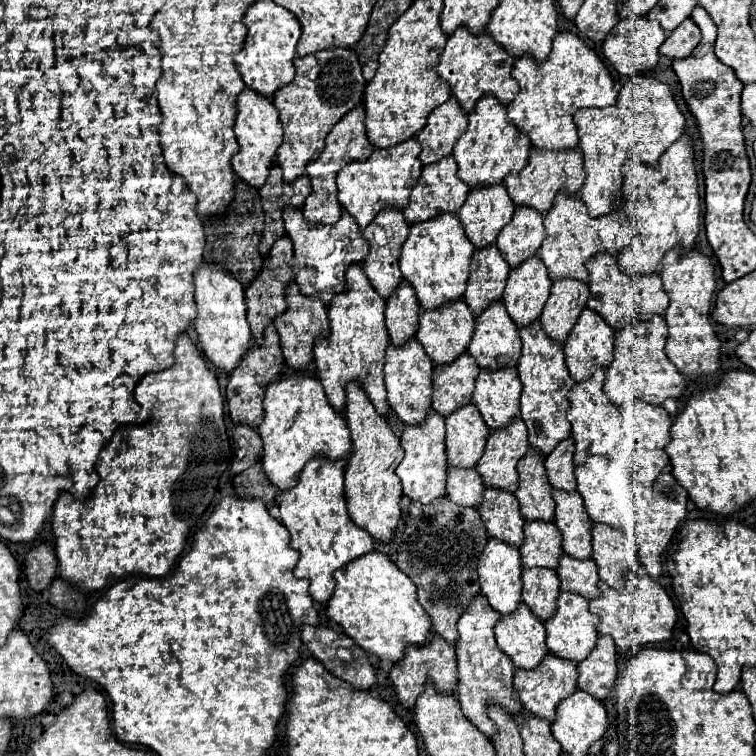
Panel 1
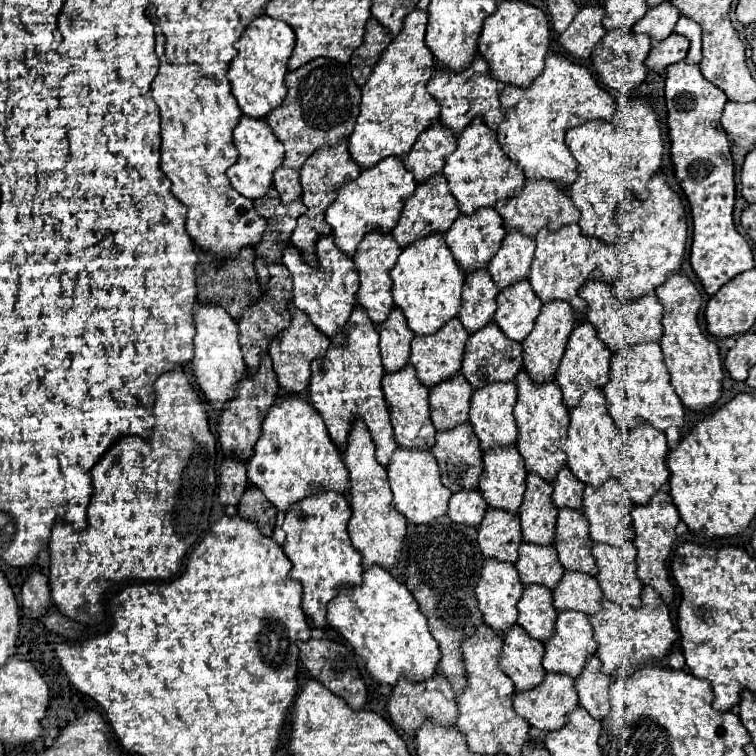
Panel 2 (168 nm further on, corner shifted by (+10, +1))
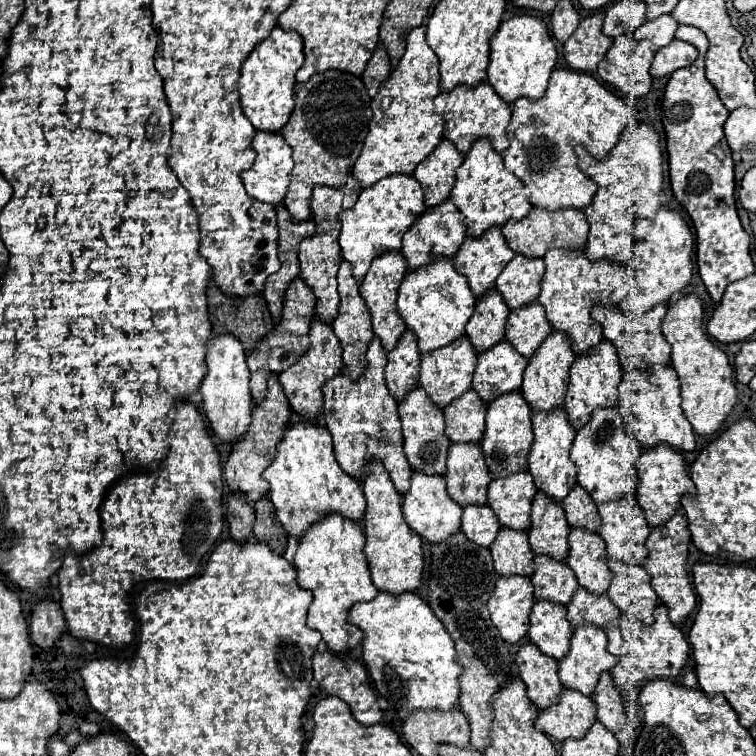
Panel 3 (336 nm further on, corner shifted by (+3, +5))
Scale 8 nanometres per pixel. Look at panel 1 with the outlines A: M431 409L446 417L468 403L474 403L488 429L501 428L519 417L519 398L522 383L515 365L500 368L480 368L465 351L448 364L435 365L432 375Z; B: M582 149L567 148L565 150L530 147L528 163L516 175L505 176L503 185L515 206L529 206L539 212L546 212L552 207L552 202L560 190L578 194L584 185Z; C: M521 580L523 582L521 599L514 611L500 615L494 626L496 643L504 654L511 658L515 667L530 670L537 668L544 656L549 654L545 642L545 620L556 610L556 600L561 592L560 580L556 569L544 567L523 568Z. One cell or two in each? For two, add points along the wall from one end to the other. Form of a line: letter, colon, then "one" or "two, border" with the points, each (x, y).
A: two, border (480, 368), (471, 391), (471, 402)
B: one
C: two, border (522, 603), (525, 603), (544, 622)

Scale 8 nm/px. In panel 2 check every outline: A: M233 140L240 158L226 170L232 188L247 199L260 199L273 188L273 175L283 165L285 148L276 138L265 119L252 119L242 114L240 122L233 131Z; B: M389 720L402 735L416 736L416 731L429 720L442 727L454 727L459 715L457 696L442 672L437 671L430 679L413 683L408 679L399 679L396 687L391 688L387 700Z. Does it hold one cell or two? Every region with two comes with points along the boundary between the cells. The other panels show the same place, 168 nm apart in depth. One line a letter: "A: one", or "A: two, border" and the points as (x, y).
A: one
B: one

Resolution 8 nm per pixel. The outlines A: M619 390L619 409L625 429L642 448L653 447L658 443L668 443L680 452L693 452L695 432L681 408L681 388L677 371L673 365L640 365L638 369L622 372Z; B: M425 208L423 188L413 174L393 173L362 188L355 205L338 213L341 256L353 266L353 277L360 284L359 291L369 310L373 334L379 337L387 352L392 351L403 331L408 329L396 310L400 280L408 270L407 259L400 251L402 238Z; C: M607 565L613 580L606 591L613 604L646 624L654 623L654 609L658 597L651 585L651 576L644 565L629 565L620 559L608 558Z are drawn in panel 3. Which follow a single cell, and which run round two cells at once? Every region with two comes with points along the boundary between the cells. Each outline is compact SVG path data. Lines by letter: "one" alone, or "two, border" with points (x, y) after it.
A: one
B: two, border (399, 250), (384, 250), (377, 255), (371, 261), (360, 283)
C: one

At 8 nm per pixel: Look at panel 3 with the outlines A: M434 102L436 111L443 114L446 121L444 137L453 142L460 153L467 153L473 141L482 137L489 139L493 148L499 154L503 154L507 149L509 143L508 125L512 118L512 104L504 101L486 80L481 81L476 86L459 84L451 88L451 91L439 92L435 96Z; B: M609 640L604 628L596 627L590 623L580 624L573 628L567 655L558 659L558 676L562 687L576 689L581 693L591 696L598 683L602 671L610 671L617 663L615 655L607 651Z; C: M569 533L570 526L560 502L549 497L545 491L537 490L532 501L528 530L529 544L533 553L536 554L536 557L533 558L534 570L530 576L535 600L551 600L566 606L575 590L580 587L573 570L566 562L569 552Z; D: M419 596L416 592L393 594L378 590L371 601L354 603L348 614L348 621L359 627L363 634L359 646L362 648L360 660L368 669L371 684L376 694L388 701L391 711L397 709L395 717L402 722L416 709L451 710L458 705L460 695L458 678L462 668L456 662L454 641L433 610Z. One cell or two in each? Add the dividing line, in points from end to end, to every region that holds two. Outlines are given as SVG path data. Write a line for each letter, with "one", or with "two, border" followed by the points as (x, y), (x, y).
A: one
B: one
C: two, border (536, 555), (546, 553), (556, 559), (565, 560)
D: one

